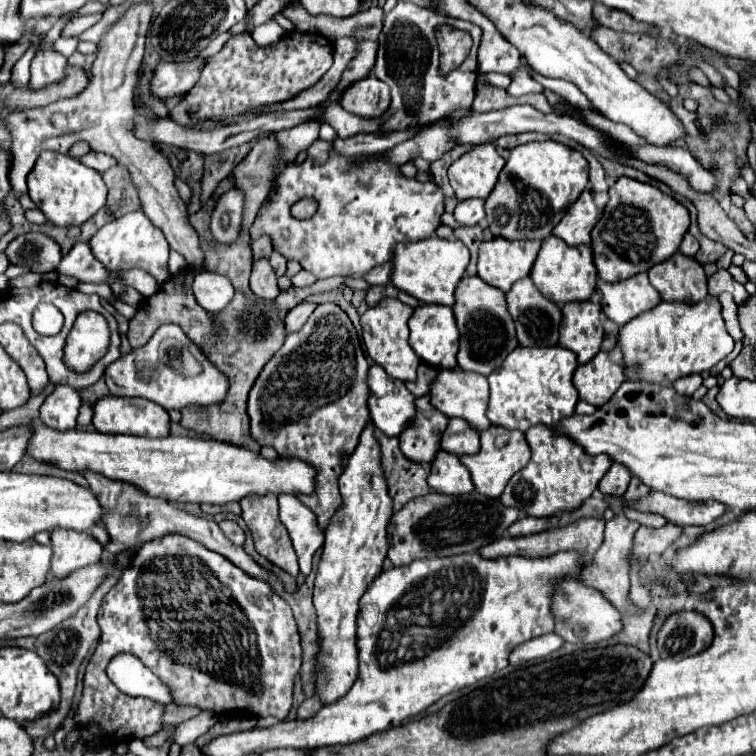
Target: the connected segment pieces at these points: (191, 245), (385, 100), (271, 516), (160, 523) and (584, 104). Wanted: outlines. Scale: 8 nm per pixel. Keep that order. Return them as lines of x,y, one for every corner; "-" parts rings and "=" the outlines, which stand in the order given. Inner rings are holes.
150,1
132,3
122,13
122,17
102,35
96,61
92,65
92,79
80,95
72,99
60,99
50,107
10,113
4,119
4,125
12,135
10,187
16,195
24,195
28,191
26,177
42,151
52,149
56,153
68,153
76,141
86,141
90,149
112,155
128,169
132,183
138,187
142,211
158,229
162,229
168,245
182,253
188,265
196,265
202,263
202,251
198,247
198,235
188,223
186,205
174,187
174,171
170,161
166,155
156,151
152,143
146,143
134,135
136,111
132,105
132,89
136,85
136,69
142,65
146,33
152,23
152,15
154,5
=
374,75
354,83
344,93
340,105
362,119
378,119
390,107
390,91
386,83
378,81
=
248,495
240,501
242,519
248,525
256,551
292,577
300,575
296,551
286,527
278,519
278,499
274,495
=
84,471
84,477
90,485
90,489
98,495
100,505
106,509
106,515
102,517
102,523
106,525
108,533
110,533
110,543
106,545
106,551
112,555
118,555
120,551
126,551
130,547
140,547
146,541
158,539
158,537
166,537
166,535
184,535
190,537
198,543
202,543
206,549
216,551
220,555
224,555
226,559
230,559
236,567
240,567
242,571
246,571
252,577
258,579
270,579
276,581
276,577
272,577
268,571
264,571
262,567
256,565
256,561
244,553
242,547
236,547
232,541
228,541
220,527
216,525
216,521
212,519
204,519
204,517
196,517
190,515
178,507
174,507
172,503
168,503
166,499
158,499
158,497
150,497
146,495
142,489
134,487
132,483
116,483
112,479
106,479
104,475
94,475
92,471
=
520,55
520,63
528,69
528,73
532,75
532,79
536,79
544,89
554,91
554,93
560,95
562,99
566,99
566,101
570,101
570,103
582,107
582,109
592,109
592,105
588,103
588,99
584,97
584,93
582,93
576,85
566,83
566,81
560,81
560,79
546,79
544,75
538,75
538,73
536,73
528,63
526,63
526,57
524,57
524,55

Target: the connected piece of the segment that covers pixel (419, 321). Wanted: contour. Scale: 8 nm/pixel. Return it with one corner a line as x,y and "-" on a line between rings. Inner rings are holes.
422,303
414,309
414,315
410,317
410,347
420,357
420,361
430,363
438,369
450,369
456,367
456,353
458,353
458,327
452,313
452,307
448,305
428,305

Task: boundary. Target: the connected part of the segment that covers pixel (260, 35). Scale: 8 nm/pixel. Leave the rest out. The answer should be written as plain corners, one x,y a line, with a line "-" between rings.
274,20
256,27
252,32
252,37
258,46
264,47
270,44
277,43
286,31

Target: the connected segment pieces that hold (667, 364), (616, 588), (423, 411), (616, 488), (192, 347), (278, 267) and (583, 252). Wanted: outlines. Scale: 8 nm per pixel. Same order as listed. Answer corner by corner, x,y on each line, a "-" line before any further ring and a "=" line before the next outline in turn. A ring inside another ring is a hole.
712,295
698,303
662,301
658,307
626,323
618,333
618,345
628,379
670,385
678,377
712,369
734,349
734,339
724,327
720,309
718,297
=
618,513
614,515
608,523
606,523
606,531
604,531
604,543
602,547
598,549
596,557
594,557
594,565
588,565
584,575
582,575
582,581
588,585
588,587
594,587
598,589
606,599
610,599
618,609
630,609
632,607
628,605
628,589
630,589
630,579
628,579
628,563
626,563
626,555
630,555
632,551
632,537
638,529
638,523
626,519
626,515
=
418,397
416,415
400,435
402,453
418,463
430,463
440,451
440,437
446,425
448,417
430,403
430,397
=
612,463
610,471
602,477
598,489
602,495
624,495
630,483
630,471
622,467
622,463
=
162,325
144,347
132,349
128,355
122,355
114,363
110,363
110,367
106,367
104,379
106,379
106,385
110,389
110,395
116,395
116,397
144,397
144,399
150,399
150,401
162,405
166,411
192,407
192,405
196,405
196,407
218,405
218,403
222,403
222,399
226,399
226,391
228,391
228,385
230,385
226,375
222,375
222,371
218,371
218,367
214,367
206,359
206,355
202,355
202,349
196,343
192,343
178,325
-
168,337
182,339
182,343
188,347
188,351
200,363
200,373
186,375
184,371
176,371
174,367
166,365
160,359
160,343
=
273,251
270,256
270,264
272,265
273,269
276,271
276,275
281,277
285,274
287,269
287,260
284,256
282,256
277,251
=
554,235
546,237
542,241
538,259
534,263
534,271
530,271
530,279
542,291
544,297
552,299
558,305
564,305
570,301
586,301
596,289
596,267
592,261
590,245
570,247
560,237
554,237

